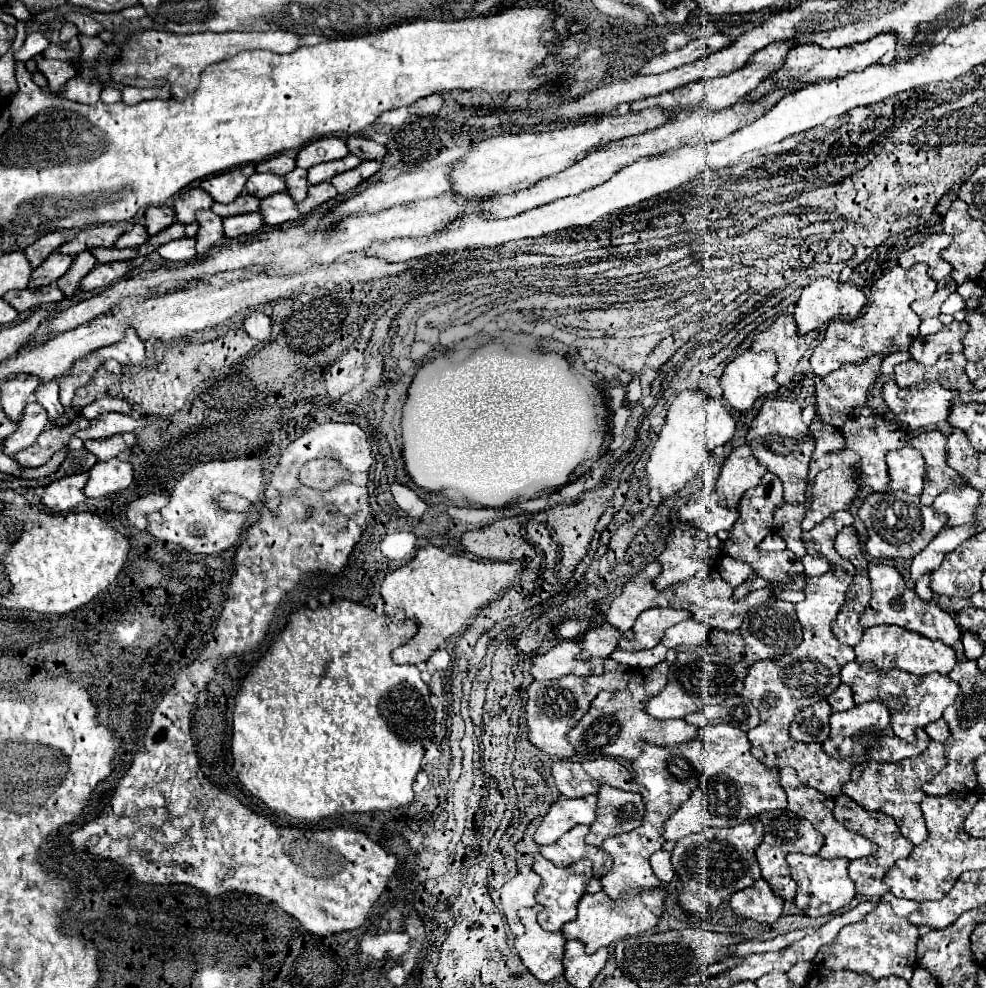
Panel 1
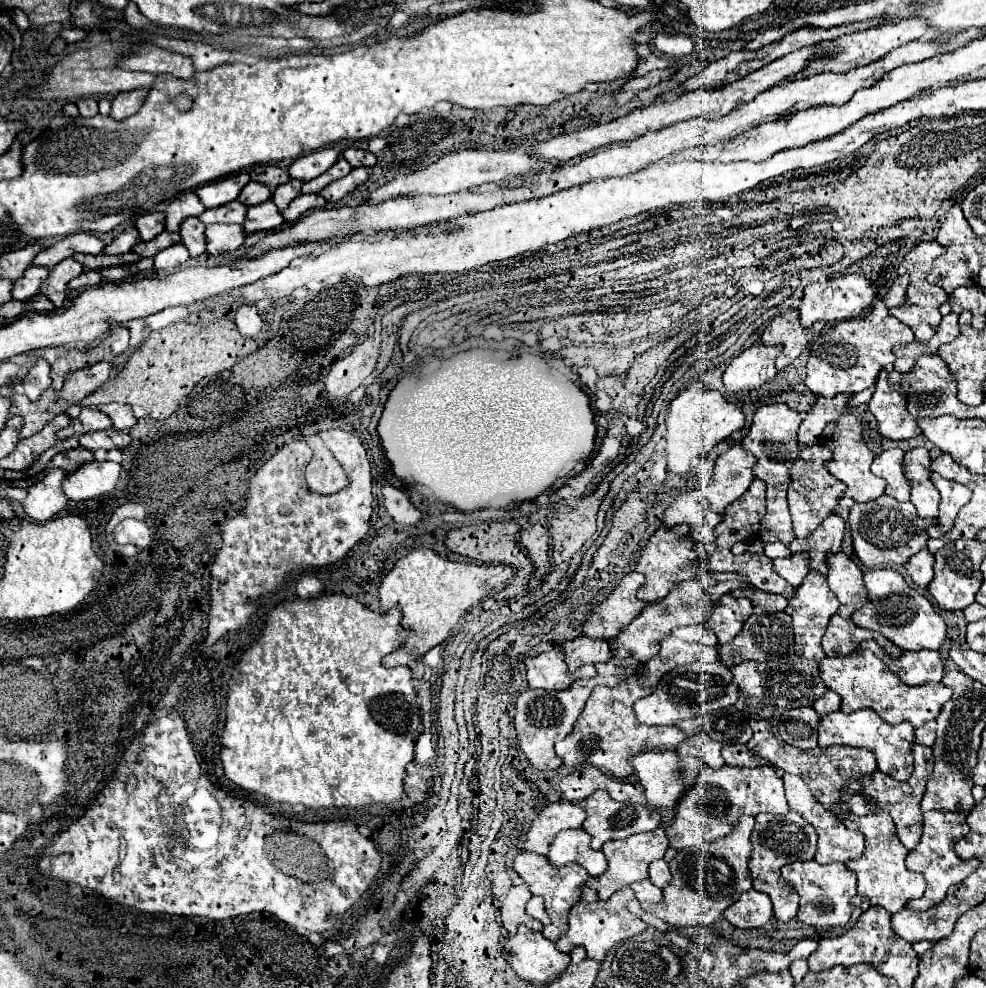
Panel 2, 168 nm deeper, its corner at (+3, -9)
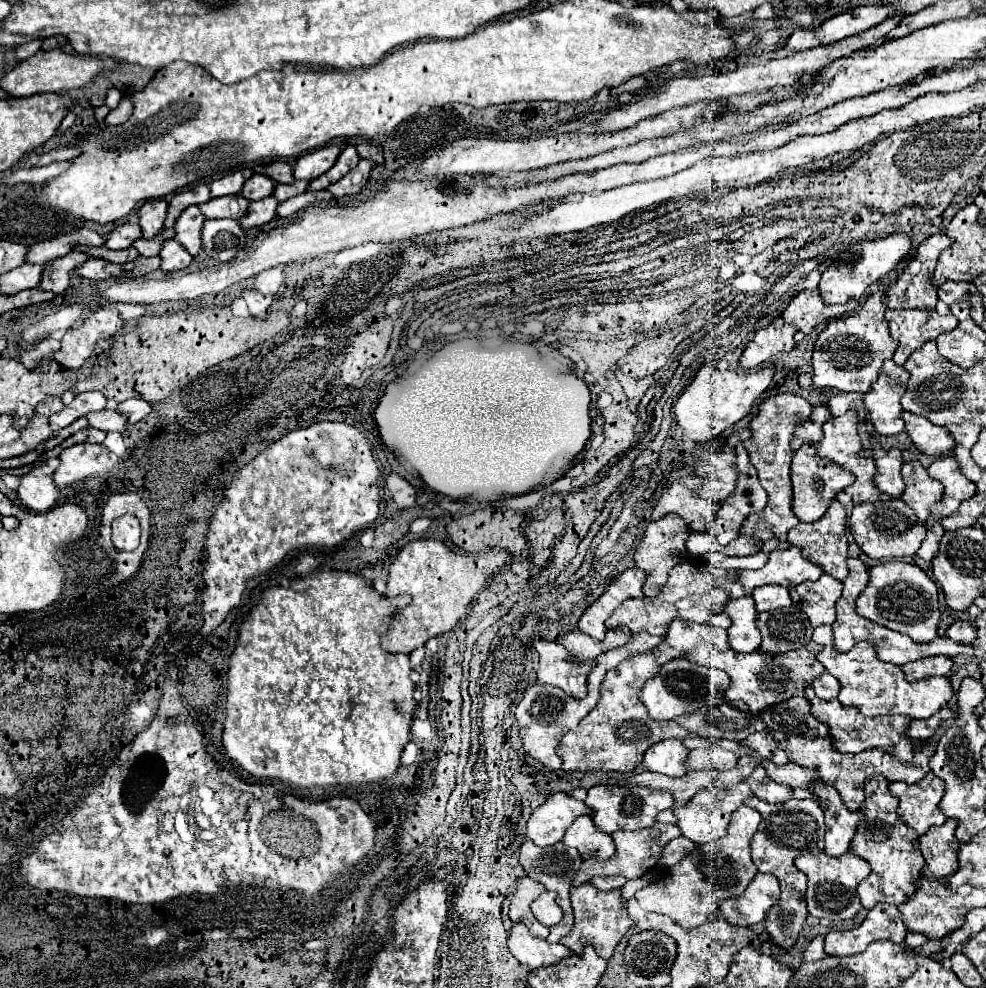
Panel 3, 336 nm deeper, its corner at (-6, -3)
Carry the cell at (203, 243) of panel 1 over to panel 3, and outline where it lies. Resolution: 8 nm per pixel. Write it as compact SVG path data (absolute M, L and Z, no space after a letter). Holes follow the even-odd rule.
M196 205L184 209L184 213L178 217L176 225L174 225L174 239L194 257L198 255L198 251L202 249L202 223L204 223L204 215L200 213L200 209Z

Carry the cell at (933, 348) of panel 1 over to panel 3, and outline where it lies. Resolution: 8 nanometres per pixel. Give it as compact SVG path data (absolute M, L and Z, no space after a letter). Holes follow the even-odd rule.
M886 309L886 321L890 335L900 343L894 353L894 363L904 365L906 359L926 341L936 339L940 333L952 331L958 321L952 315L938 315L936 311L928 317L922 309Z

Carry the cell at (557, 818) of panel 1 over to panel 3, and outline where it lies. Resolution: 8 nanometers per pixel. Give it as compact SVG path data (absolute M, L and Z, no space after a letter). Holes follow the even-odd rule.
M554 793L530 815L526 823L526 837L540 847L554 845L562 841L566 829L580 815L592 815L592 809L572 795Z

